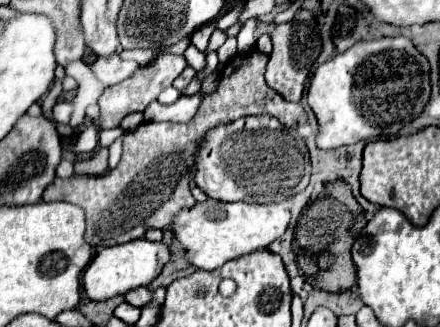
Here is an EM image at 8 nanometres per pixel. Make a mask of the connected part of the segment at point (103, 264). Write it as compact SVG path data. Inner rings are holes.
M135 239L123 245L113 245L105 249L97 249L95 257L87 265L83 273L83 289L91 301L105 301L115 295L123 295L129 289L145 287L149 285L163 269L163 265L169 261L171 253L169 247L161 243L149 243L145 239Z

